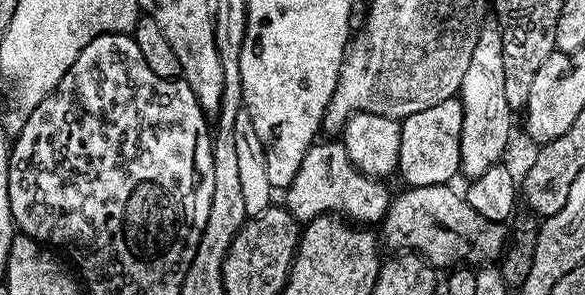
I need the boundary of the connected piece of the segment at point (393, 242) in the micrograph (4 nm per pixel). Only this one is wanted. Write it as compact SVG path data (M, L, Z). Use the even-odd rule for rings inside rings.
M446 184L444 186L410 186L408 188L402 189L402 194L392 199L389 204L389 211L385 214L384 222L380 223L379 234L383 239L384 245L390 246L390 251L393 252L416 252L429 263L430 266L434 268L442 268L441 266L447 266L446 268L456 267L458 264L464 264L466 267L470 268L480 268L486 264L493 264L498 261L505 253L507 245L507 226L503 222L492 222L487 220L487 216L479 216L479 212L475 212L475 208L471 208L471 204L467 204L467 200L457 191L453 191L454 187L452 185Z

